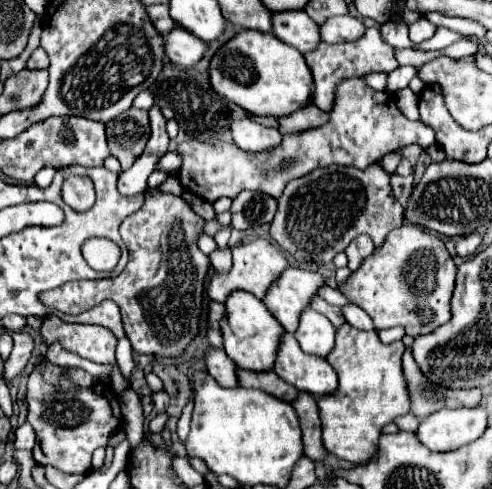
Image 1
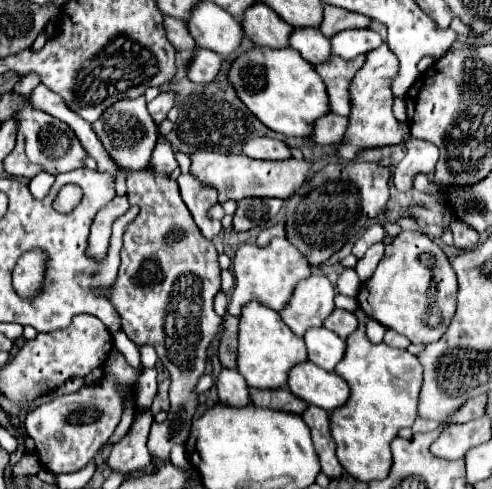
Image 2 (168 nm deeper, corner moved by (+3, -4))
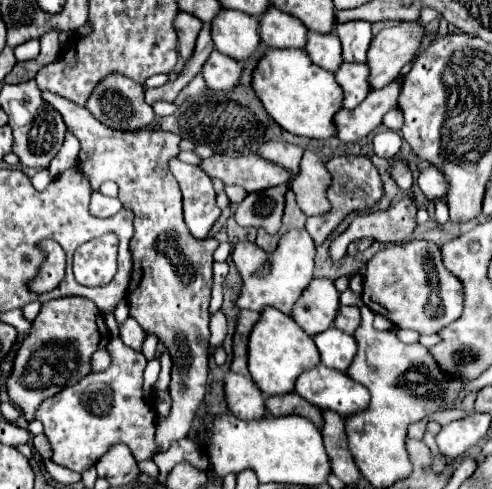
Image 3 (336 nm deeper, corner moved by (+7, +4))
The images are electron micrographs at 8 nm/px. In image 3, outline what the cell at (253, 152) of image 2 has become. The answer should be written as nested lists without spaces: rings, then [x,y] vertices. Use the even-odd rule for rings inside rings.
[[[268,142],[268,144],[260,144],[258,148],[258,154],[274,164],[280,164],[284,166],[286,170],[290,170],[292,174],[298,174],[300,170],[300,158],[302,158],[302,148],[300,146],[294,146],[294,144],[288,144],[288,142]]]

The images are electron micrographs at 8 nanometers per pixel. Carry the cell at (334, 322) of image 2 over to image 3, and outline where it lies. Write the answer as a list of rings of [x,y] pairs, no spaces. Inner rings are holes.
[[[340,306],[334,326],[346,334],[352,334],[358,328],[358,324],[360,324],[360,310],[356,306]]]

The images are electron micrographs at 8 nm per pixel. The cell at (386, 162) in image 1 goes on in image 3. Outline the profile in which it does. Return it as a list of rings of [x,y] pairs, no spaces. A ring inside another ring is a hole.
[[[398,107],[391,109],[384,115],[382,124],[390,130],[400,131],[404,124],[402,111]]]

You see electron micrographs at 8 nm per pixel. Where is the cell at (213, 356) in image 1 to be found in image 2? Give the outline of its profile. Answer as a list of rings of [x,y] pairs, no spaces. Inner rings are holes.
[[[224,368],[218,376],[218,396],[222,404],[234,406],[234,408],[244,408],[250,404],[250,392],[246,380],[240,376],[238,370],[228,370]]]

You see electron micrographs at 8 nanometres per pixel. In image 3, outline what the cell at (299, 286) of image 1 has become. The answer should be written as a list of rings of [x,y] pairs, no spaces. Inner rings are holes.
[[[314,278],[302,292],[290,316],[308,336],[314,336],[332,326],[338,306],[340,302],[334,282],[330,278]]]

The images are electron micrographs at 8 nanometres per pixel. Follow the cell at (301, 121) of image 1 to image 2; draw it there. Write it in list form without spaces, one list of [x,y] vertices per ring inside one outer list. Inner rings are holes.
[[[326,114],[320,120],[316,120],[316,130],[312,132],[312,142],[316,144],[338,144],[344,138],[344,132],[348,128],[348,118]]]

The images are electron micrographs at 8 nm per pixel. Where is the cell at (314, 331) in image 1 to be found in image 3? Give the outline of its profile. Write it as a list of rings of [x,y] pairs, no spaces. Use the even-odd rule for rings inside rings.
[[[330,328],[328,332],[320,332],[320,336],[314,336],[314,344],[320,352],[322,364],[340,372],[348,370],[356,354],[354,338],[346,332],[340,332],[338,328]]]

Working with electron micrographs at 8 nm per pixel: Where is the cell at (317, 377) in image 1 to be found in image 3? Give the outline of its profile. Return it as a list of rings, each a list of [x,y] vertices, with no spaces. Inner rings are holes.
[[[324,364],[302,372],[296,378],[294,390],[310,404],[334,410],[340,416],[362,412],[370,400],[370,392],[362,384],[348,378],[344,372],[332,372]]]

